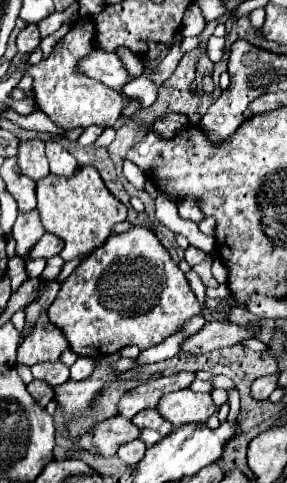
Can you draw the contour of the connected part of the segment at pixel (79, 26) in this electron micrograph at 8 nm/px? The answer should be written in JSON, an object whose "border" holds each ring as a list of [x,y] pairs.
{"border":[[[78,18],[72,26],[72,30],[54,46],[52,54],[48,60],[42,60],[34,66],[28,66],[26,62],[22,62],[18,66],[18,70],[26,70],[26,74],[30,74],[34,78],[34,100],[36,106],[58,126],[72,130],[76,126],[88,128],[92,124],[102,124],[102,126],[114,126],[116,120],[120,118],[120,108],[122,108],[122,96],[100,84],[98,80],[80,76],[76,72],[76,64],[78,60],[82,60],[82,56],[88,56],[88,52],[94,50],[92,46],[94,40],[94,22],[90,18]]]}

